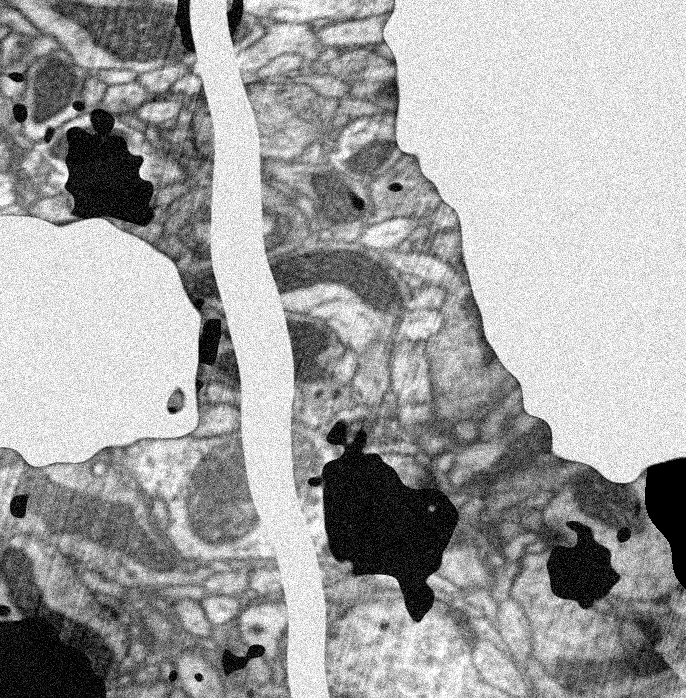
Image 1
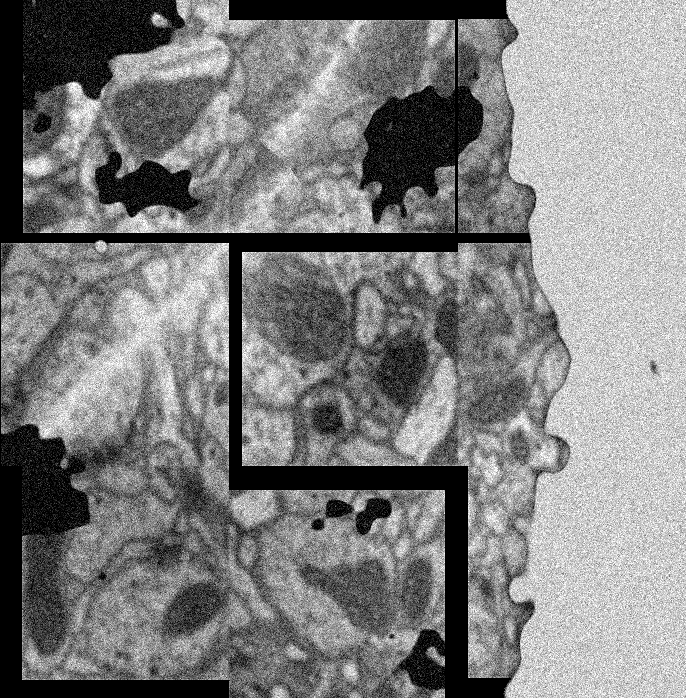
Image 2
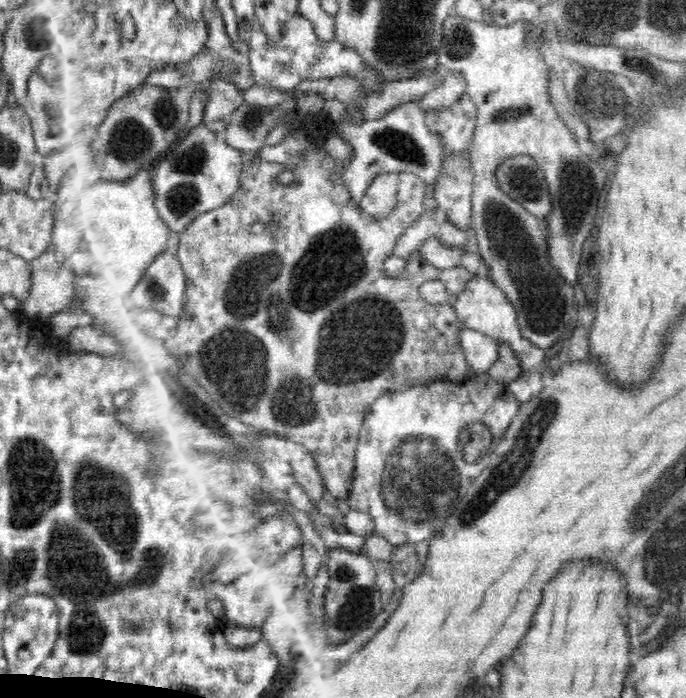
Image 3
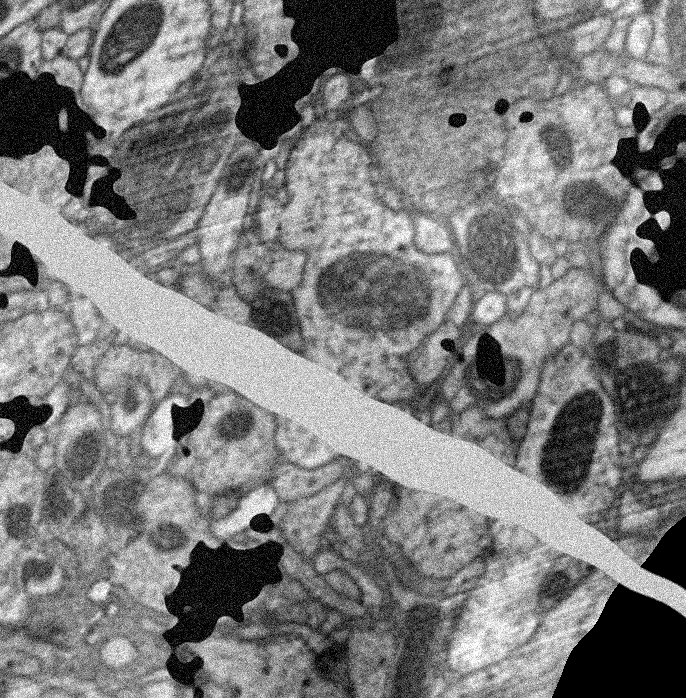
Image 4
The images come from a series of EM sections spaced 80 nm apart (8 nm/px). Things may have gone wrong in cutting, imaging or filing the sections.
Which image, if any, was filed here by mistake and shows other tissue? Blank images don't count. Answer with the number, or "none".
3

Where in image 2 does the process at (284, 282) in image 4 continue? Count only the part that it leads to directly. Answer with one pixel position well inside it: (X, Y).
(368, 320)

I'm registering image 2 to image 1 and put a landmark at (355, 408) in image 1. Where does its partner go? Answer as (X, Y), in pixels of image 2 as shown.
(347, 413)

